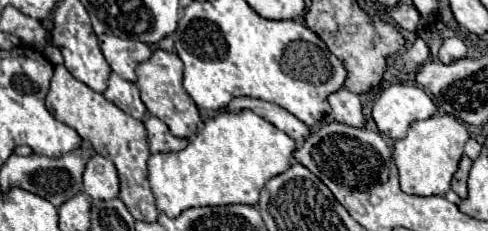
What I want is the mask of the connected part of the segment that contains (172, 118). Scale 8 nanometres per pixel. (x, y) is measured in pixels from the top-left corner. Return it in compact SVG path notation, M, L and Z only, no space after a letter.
M156 50L146 62L140 62L136 68L138 76L138 88L144 106L148 108L150 114L156 114L160 120L164 120L170 128L170 132L178 138L190 138L196 134L198 124L202 122L198 108L190 94L182 86L182 60L176 52L166 52L166 50Z

